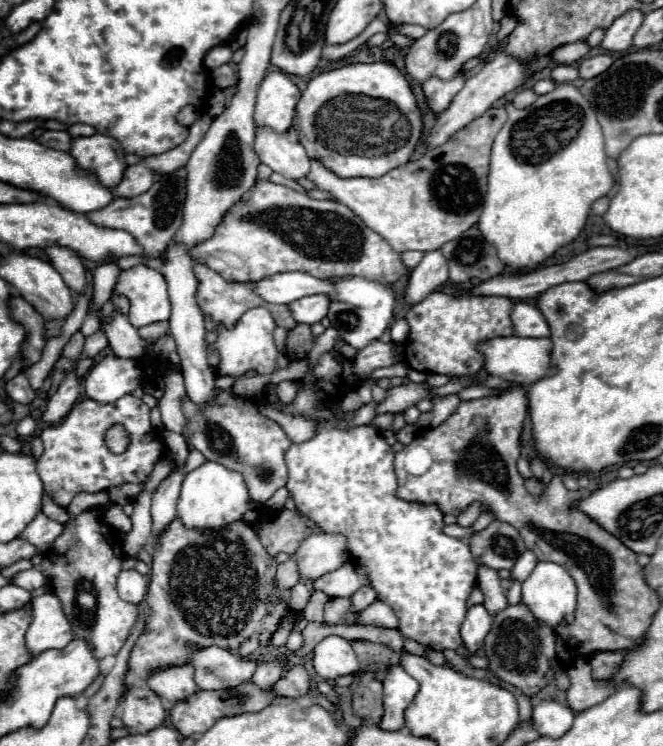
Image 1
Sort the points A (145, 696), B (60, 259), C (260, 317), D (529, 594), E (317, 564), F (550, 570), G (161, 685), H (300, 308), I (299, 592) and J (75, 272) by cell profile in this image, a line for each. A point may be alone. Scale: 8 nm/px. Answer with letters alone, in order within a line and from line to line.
A
B J
C
D F
E
G
H
I

